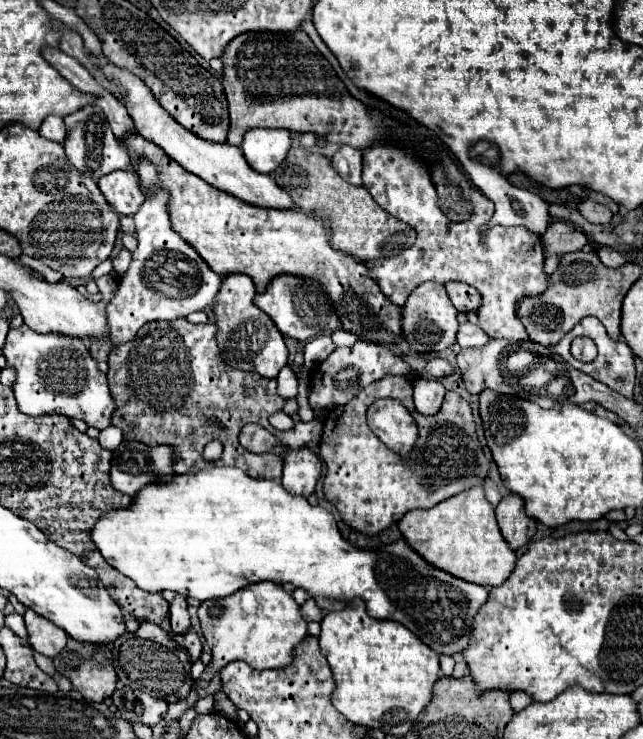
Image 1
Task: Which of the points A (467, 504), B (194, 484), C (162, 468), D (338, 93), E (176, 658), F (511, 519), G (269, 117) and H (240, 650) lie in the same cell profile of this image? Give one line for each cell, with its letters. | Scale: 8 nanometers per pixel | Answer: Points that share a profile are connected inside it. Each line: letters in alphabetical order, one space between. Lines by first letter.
A
B
C
D G
E
F
H

